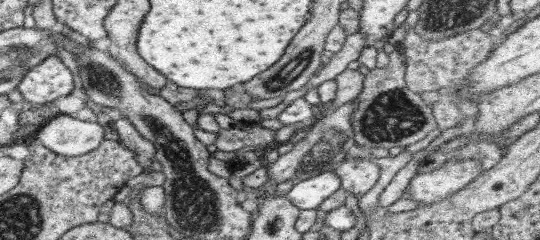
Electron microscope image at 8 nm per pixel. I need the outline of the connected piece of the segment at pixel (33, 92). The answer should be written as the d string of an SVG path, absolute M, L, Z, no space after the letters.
M52 54L39 65L31 67L16 86L23 105L44 109L45 104L71 94L73 89L73 75L60 59Z

